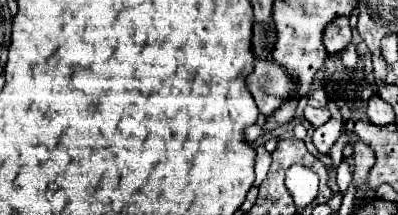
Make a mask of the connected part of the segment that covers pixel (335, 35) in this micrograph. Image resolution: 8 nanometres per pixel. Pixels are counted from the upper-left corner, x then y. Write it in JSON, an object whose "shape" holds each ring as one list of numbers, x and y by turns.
{"shape":[[341,16,333,20,333,24,329,24,329,28,325,30,325,48,329,54,335,54,335,52,341,52,349,42,351,42,349,18]]}

